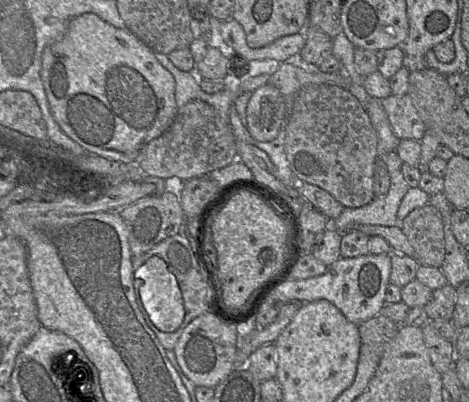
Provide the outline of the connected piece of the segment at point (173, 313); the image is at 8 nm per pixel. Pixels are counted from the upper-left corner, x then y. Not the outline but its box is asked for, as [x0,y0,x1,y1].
[134,257,185,332]

